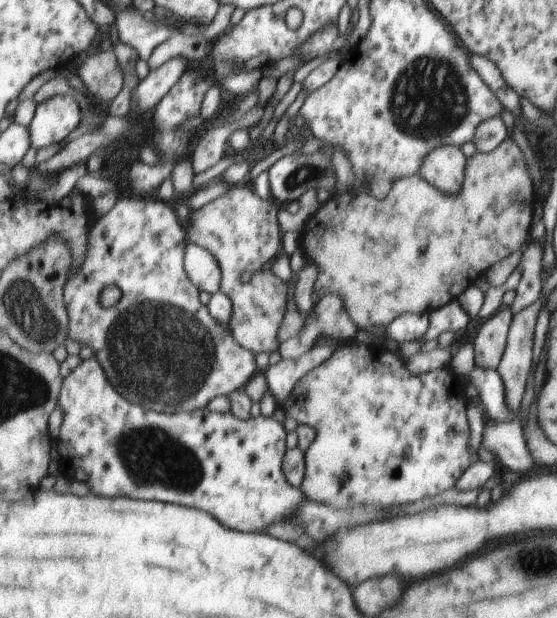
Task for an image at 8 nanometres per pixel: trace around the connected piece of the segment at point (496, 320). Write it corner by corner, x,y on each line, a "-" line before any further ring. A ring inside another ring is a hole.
498,304
496,313
482,323
474,341
475,365
480,369
496,370
502,363
511,316
509,306

